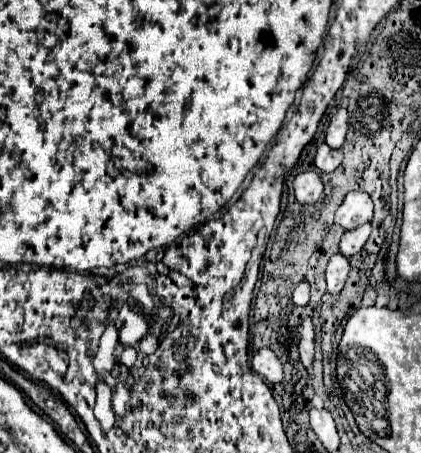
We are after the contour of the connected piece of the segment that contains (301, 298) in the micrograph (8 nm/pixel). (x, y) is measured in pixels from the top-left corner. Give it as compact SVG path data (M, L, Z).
M305 280L295 288L295 292L293 292L293 302L295 302L297 306L307 306L307 304L309 304L309 284L307 284Z

